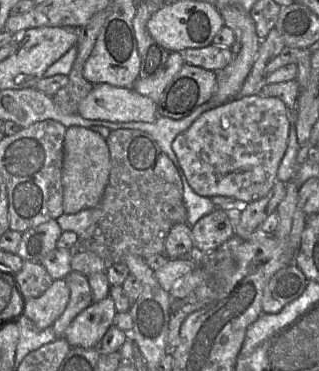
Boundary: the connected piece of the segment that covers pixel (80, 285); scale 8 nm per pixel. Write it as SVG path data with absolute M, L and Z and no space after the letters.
M72 270L65 281L70 290L70 298L64 312L52 325L57 339L63 338L75 317L94 302L87 276Z

